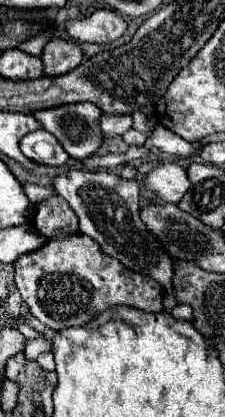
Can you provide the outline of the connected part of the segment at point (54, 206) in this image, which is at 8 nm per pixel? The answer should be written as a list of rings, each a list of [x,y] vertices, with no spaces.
[[[57,194],[57,196],[51,196],[45,202],[37,204],[33,224],[41,236],[51,238],[57,228],[77,230],[77,216],[73,214],[71,206]]]

